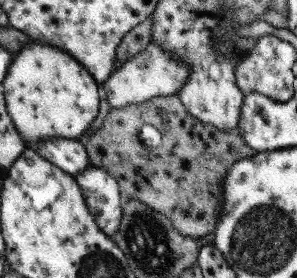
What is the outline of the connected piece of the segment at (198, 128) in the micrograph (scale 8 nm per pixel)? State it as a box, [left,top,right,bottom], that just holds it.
[83,94,255,241]

